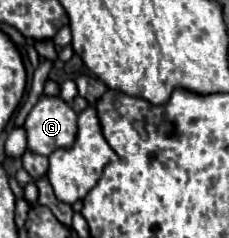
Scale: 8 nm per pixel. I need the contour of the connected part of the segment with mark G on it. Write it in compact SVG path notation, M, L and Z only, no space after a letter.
M41 96L25 120L27 150L49 156L57 148L71 148L77 136L77 114L57 96Z

